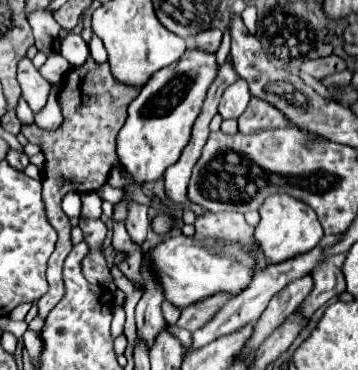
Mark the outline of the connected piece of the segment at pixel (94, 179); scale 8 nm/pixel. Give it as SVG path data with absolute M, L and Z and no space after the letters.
M91 56L85 64L73 66L67 72L65 86L59 94L59 106L63 112L63 124L55 130L41 130L37 124L23 124L21 132L27 136L31 144L37 144L45 156L45 174L43 174L43 202L47 208L47 218L51 226L57 230L59 240L55 252L47 263L48 292L37 302L38 313L45 319L47 312L55 306L55 302L63 296L63 260L71 252L71 224L65 212L61 210L63 196L71 190L87 193L97 191L105 182L111 166L117 162L115 138L119 128L125 124L127 106L137 98L139 88L121 84L113 78L109 64L97 64Z

